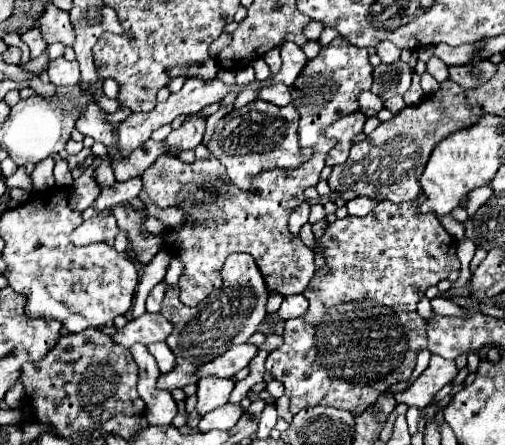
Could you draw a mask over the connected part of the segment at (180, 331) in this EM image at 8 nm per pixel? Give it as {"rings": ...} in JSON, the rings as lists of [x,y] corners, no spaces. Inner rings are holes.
{"rings":[[[230,254],[222,266],[222,280],[222,294],[210,294],[198,306],[184,306],[178,298],[178,286],[166,286],[162,314],[174,324],[174,330],[166,338],[166,344],[176,354],[176,368],[160,374],[158,388],[174,390],[184,388],[186,384],[196,384],[198,376],[194,374],[194,370],[198,370],[198,366],[204,366],[218,354],[224,354],[234,344],[248,342],[248,338],[266,320],[268,286],[266,280],[262,280],[262,272],[258,270],[250,254]]]}

